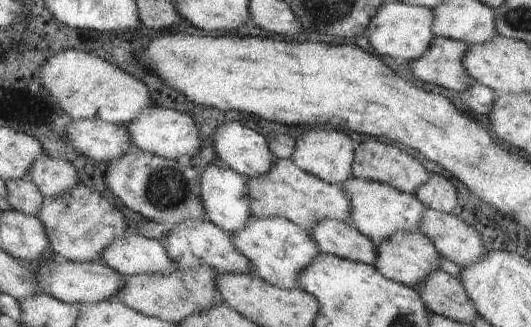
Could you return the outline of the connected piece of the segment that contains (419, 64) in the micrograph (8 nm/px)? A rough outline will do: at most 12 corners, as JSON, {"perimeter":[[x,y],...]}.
{"perimeter":[[436,36],[406,69],[458,95],[473,82],[466,43]]}

